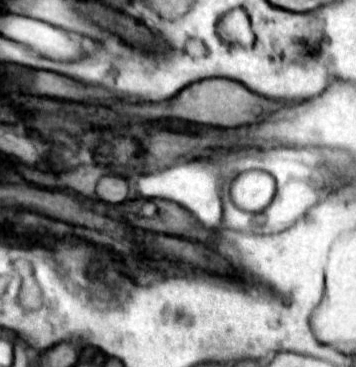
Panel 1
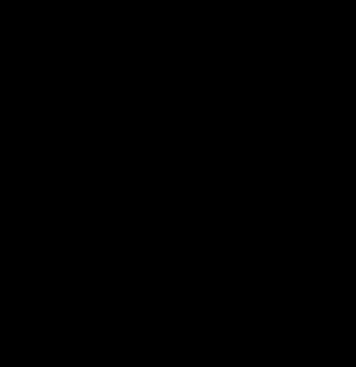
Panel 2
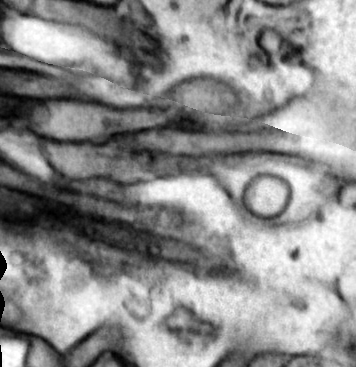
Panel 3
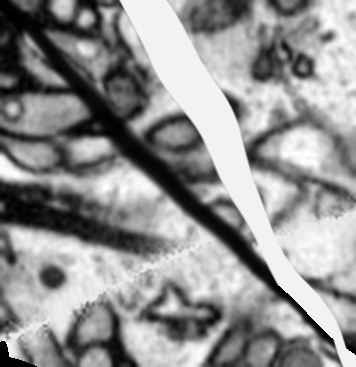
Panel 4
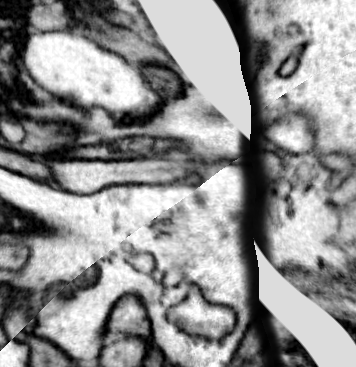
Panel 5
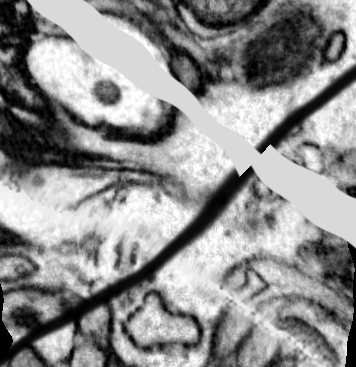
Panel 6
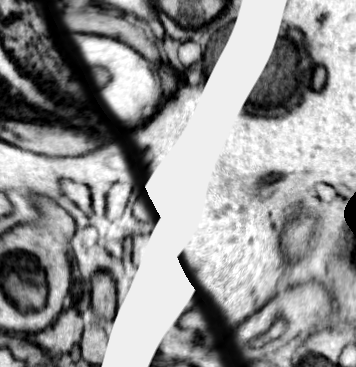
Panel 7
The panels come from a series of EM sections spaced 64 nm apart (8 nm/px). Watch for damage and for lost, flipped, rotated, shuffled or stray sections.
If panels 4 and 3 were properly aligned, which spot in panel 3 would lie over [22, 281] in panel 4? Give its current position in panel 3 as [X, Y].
[45, 287]

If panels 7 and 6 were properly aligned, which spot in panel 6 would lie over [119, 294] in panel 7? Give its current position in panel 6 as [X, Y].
[117, 309]

